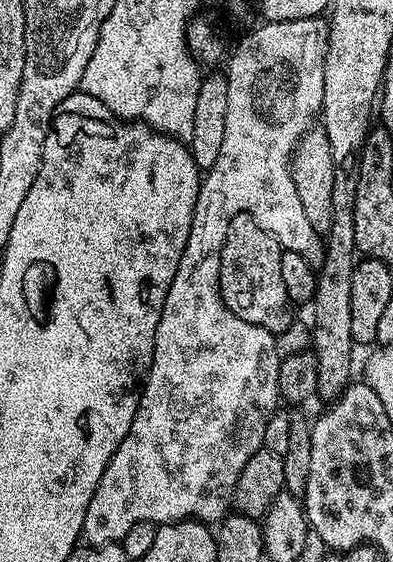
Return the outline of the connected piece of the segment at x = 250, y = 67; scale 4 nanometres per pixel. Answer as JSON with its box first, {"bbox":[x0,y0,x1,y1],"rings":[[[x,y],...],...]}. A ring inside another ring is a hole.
{"bbox":[83,17,328,546],"rings":[[[323,17],[303,18],[302,20],[286,20],[285,22],[265,21],[264,26],[257,30],[252,30],[236,46],[236,51],[227,59],[228,70],[228,95],[226,96],[226,137],[222,140],[222,149],[219,152],[218,160],[214,168],[203,175],[198,192],[198,200],[194,208],[192,217],[192,227],[190,236],[186,236],[186,248],[182,252],[182,260],[178,260],[178,272],[174,272],[174,280],[170,280],[170,292],[166,292],[166,304],[162,304],[162,316],[158,324],[158,332],[154,336],[154,356],[152,366],[142,383],[139,391],[140,403],[134,416],[134,424],[130,424],[130,432],[118,444],[112,459],[108,461],[106,472],[102,472],[102,480],[98,480],[98,488],[90,500],[90,508],[86,508],[86,520],[84,521],[83,541],[88,546],[110,546],[119,544],[130,532],[131,526],[139,522],[155,522],[163,524],[166,522],[183,522],[185,520],[195,520],[205,524],[216,524],[229,513],[232,506],[234,488],[238,484],[238,476],[242,476],[242,468],[246,468],[246,460],[254,456],[264,445],[266,436],[266,424],[270,424],[270,416],[278,413],[278,407],[282,399],[280,389],[275,384],[270,384],[270,374],[267,369],[262,368],[258,373],[252,374],[252,362],[248,362],[248,326],[244,326],[246,320],[238,320],[230,308],[218,296],[218,259],[230,220],[234,216],[245,212],[254,212],[258,224],[267,226],[272,235],[279,240],[281,247],[285,250],[296,250],[299,254],[304,254],[309,264],[319,268],[324,259],[324,238],[318,232],[314,232],[314,227],[310,220],[306,220],[306,212],[302,208],[302,200],[298,200],[298,188],[294,188],[292,179],[292,167],[290,159],[293,150],[300,143],[300,136],[308,130],[313,129],[320,113],[322,104],[322,88],[324,87],[324,65],[326,64],[326,48],[328,47],[328,22]]]}

